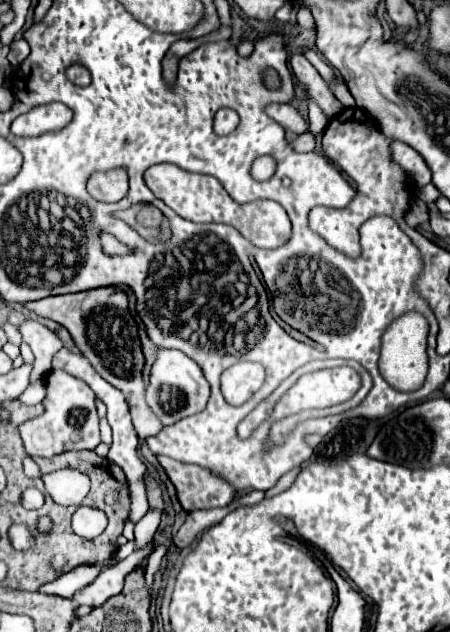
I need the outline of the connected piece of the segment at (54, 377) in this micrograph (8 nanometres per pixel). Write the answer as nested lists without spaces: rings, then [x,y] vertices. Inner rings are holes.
[[[51,371],[47,375],[47,395],[43,405],[43,415],[19,425],[23,445],[31,457],[53,457],[71,449],[95,449],[101,443],[95,393],[81,379],[63,371]]]

